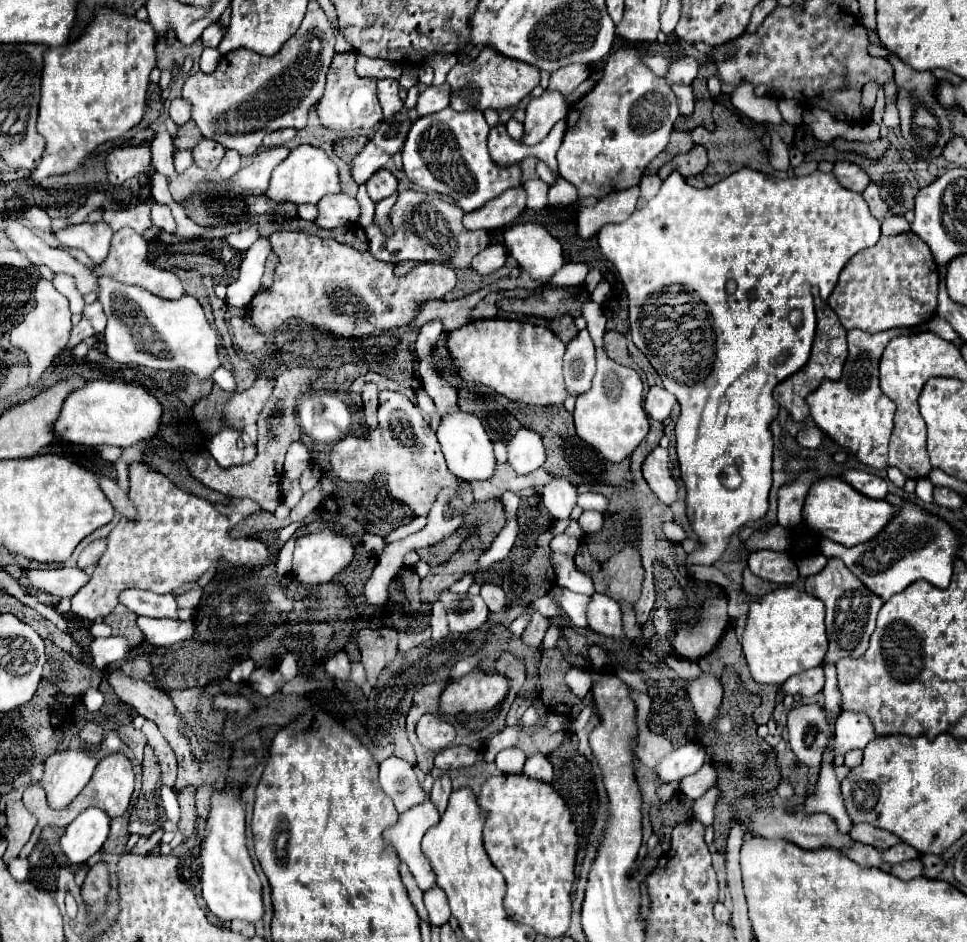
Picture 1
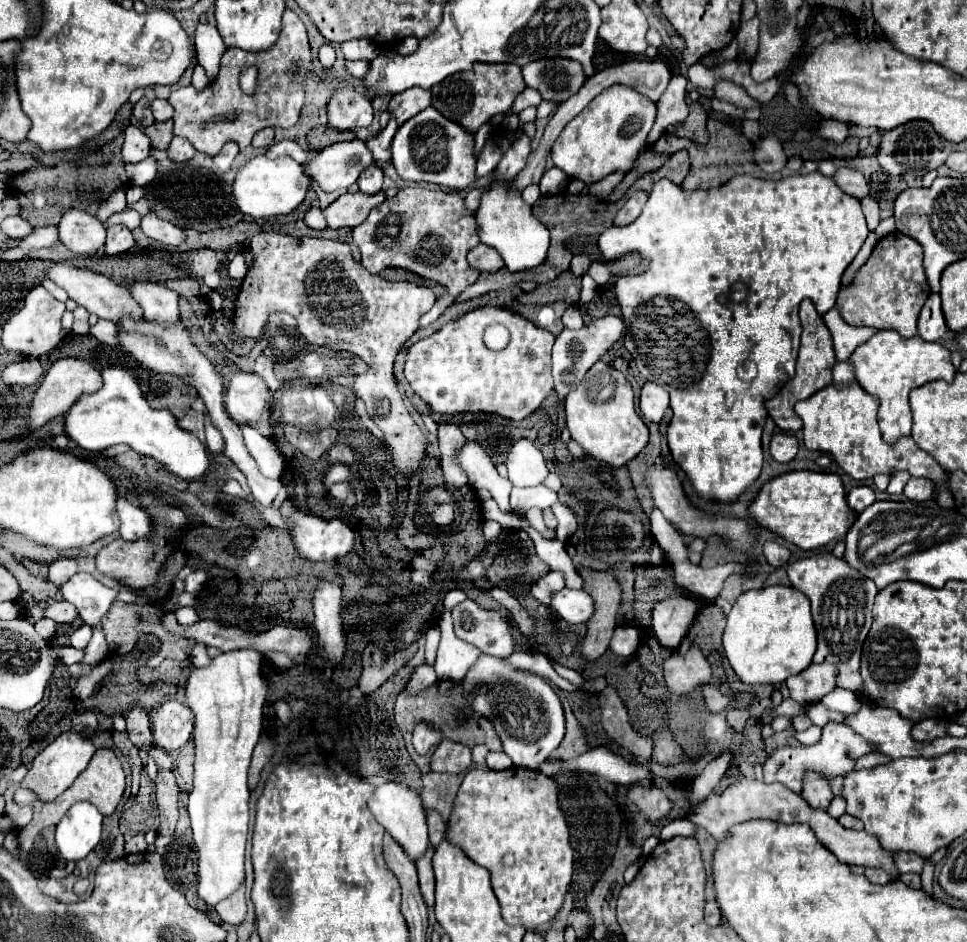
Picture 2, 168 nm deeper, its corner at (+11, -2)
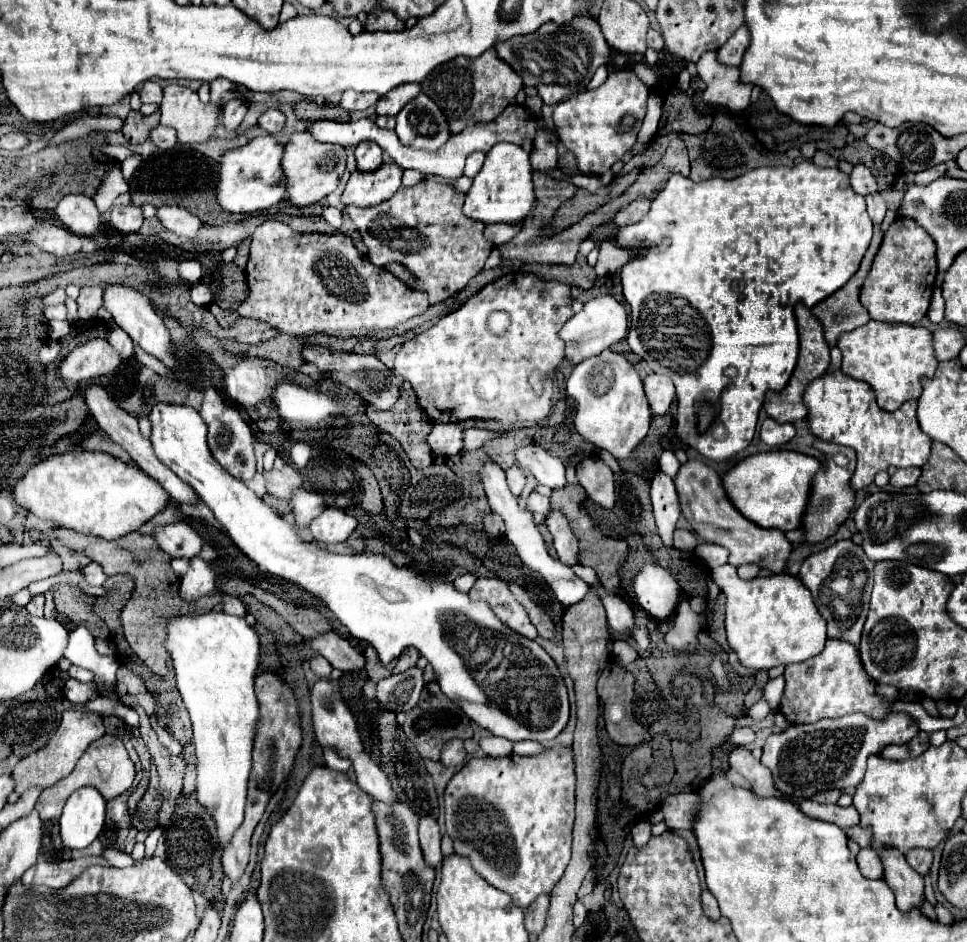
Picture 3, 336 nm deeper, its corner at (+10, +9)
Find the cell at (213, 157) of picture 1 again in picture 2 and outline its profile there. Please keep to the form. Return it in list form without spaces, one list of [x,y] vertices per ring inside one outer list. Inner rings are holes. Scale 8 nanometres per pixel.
[[[174,137],[170,141],[170,147],[166,149],[168,153],[168,159],[174,161],[174,163],[184,163],[184,161],[190,161],[194,155],[196,155],[196,149],[188,143],[188,139],[182,139],[182,137]]]

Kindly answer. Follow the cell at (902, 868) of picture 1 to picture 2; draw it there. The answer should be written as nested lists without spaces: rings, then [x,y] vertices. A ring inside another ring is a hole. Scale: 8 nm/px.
[[[866,869],[866,871],[864,871],[864,877],[866,877],[870,883],[876,883],[876,885],[886,885],[886,883],[890,883],[890,875],[888,875],[884,869]]]

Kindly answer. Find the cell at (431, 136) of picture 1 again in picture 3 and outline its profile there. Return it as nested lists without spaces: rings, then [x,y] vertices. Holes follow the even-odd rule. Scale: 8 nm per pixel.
[[[419,94],[397,114],[395,132],[403,146],[425,152],[437,152],[451,138],[443,112],[425,94]]]

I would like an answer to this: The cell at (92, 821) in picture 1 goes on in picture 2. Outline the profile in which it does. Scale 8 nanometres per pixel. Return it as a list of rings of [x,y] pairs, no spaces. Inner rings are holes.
[[[76,803],[56,825],[56,845],[66,861],[84,859],[100,841],[102,815],[90,803]]]

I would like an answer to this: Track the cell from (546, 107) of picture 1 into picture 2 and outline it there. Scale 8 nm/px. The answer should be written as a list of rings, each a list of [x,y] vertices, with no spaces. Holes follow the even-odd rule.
[[[524,135],[502,155],[498,169],[494,169],[494,179],[490,187],[482,193],[480,205],[474,213],[480,241],[494,247],[502,255],[510,271],[524,271],[538,267],[546,259],[546,251],[550,245],[550,233],[546,225],[532,215],[532,207],[522,199],[522,193],[510,189],[510,183],[524,169],[528,155],[530,155],[530,139],[528,135]]]

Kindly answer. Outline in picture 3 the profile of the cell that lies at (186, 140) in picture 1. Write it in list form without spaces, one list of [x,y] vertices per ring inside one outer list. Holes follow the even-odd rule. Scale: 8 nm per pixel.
[[[159,110],[151,116],[141,116],[141,112],[129,112],[123,134],[131,144],[143,144],[145,140],[149,140],[149,134],[155,126],[159,126]]]

